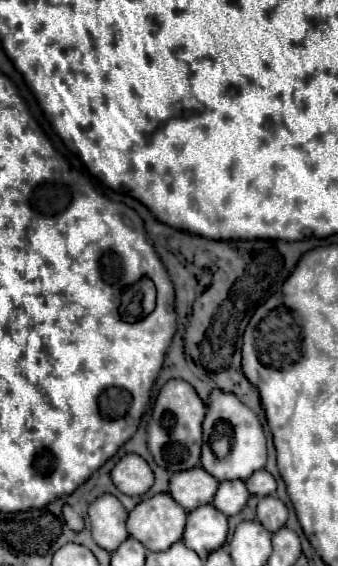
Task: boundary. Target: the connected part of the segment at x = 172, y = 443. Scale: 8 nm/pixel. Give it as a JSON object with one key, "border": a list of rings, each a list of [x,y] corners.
{"border":[[[169,380],[155,402],[153,416],[147,426],[147,444],[149,452],[153,454],[153,460],[165,468],[167,472],[183,472],[191,470],[199,464],[201,458],[201,444],[203,444],[203,418],[205,418],[207,406],[197,396],[195,388],[185,380]]]}

